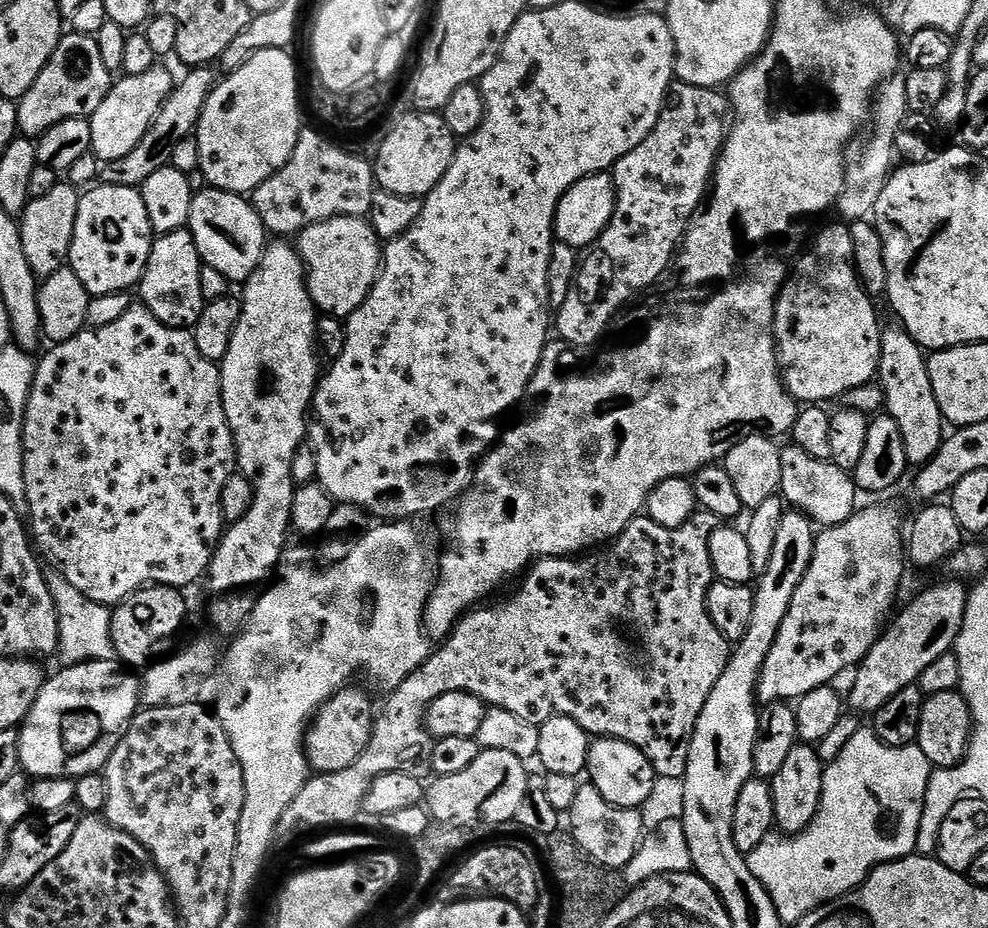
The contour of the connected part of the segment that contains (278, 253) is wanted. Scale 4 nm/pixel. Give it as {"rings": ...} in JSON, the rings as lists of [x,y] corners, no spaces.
{"rings":[[[272,243],[265,247],[254,274],[243,281],[244,296],[240,300],[238,326],[230,338],[230,350],[226,350],[223,360],[218,364],[222,402],[236,443],[236,462],[253,491],[250,510],[221,535],[216,553],[212,556],[212,564],[206,573],[206,585],[212,595],[208,600],[208,620],[227,638],[235,637],[244,627],[256,605],[258,589],[269,583],[281,563],[280,555],[284,552],[284,539],[290,533],[292,503],[297,490],[297,485],[292,482],[294,454],[309,435],[308,412],[310,416],[318,381],[322,376],[322,368],[320,372],[320,364],[316,361],[318,309],[308,293],[304,264],[300,260],[299,251],[293,245],[292,248],[288,245],[291,243]]]}

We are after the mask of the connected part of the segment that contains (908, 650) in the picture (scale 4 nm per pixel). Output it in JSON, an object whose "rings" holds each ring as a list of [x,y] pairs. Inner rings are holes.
{"rings":[[[948,578],[945,584],[936,584],[918,593],[897,614],[896,621],[881,631],[880,639],[855,669],[852,693],[846,696],[853,713],[875,714],[879,708],[886,706],[886,702],[890,702],[890,698],[894,698],[894,694],[898,694],[898,690],[906,690],[906,686],[917,683],[922,670],[926,670],[930,662],[955,649],[966,614],[968,593],[969,589],[959,579]]]}

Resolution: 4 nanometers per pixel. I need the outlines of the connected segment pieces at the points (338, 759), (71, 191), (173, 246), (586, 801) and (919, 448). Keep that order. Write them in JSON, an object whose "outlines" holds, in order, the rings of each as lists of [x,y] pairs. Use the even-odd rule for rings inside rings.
{"outlines":[[[[349,686],[335,692],[319,710],[316,711],[310,727],[304,733],[304,754],[308,757],[308,767],[313,773],[337,772],[346,770],[354,758],[366,750],[366,742],[370,742],[374,707],[368,696],[357,686]]],[[[57,182],[54,190],[49,190],[44,197],[29,200],[26,210],[19,216],[18,223],[26,262],[29,263],[30,270],[37,278],[54,274],[68,264],[80,198],[81,193],[71,184]]],[[[187,228],[156,236],[152,242],[148,265],[144,268],[144,276],[138,285],[138,293],[144,299],[141,300],[143,307],[149,308],[154,318],[166,326],[185,330],[195,328],[206,303],[202,294],[201,267],[200,252]]],[[[591,782],[581,783],[578,798],[574,798],[570,819],[570,834],[578,846],[582,846],[582,850],[586,850],[586,854],[590,854],[590,858],[597,860],[604,868],[613,870],[623,870],[627,866],[646,835],[646,816],[641,809],[619,808],[606,802],[606,798],[598,794]]],[[[903,326],[885,327],[880,334],[880,371],[878,383],[884,393],[883,407],[887,415],[898,422],[902,430],[902,443],[906,446],[909,465],[923,466],[938,454],[946,439],[946,421],[938,410],[938,398],[934,398],[934,386],[930,386],[930,374],[925,349]]]]}

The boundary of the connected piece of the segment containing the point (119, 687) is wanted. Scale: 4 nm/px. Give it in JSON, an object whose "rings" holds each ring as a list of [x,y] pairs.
{"rings":[[[92,660],[89,664],[73,664],[61,669],[53,680],[52,677],[45,679],[43,690],[19,729],[20,768],[32,778],[79,778],[99,773],[141,707],[141,685],[137,677],[135,680],[127,676],[123,672],[125,669],[116,660]]]}

